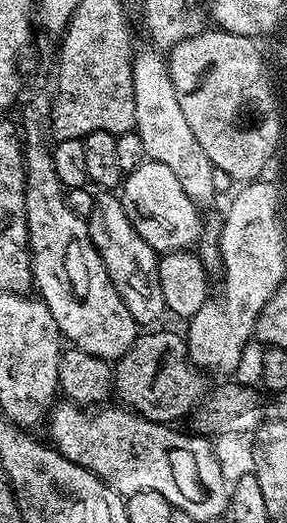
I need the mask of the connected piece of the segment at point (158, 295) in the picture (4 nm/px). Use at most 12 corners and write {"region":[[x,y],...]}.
{"region":[[120,195],[87,212],[91,242],[141,326],[167,312],[159,253]]}

